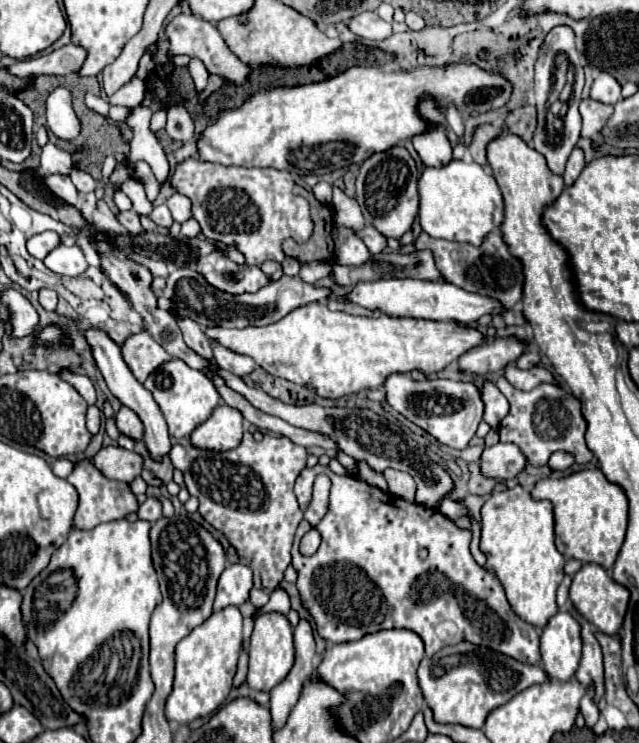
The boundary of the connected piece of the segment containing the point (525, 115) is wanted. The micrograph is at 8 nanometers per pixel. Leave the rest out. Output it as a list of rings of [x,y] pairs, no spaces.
[[[524,105],[524,107],[518,107],[518,109],[510,111],[508,117],[506,117],[504,129],[512,135],[518,135],[526,143],[530,143],[532,135],[534,135],[534,129],[536,129],[536,107]]]

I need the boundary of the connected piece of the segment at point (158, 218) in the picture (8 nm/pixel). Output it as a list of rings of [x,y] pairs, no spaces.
[[[158,205],[158,207],[154,207],[154,211],[152,211],[152,221],[156,223],[156,225],[160,225],[160,227],[166,227],[166,229],[170,229],[170,225],[174,223],[174,219],[172,219],[172,215],[170,215],[170,209],[166,207],[166,205]]]

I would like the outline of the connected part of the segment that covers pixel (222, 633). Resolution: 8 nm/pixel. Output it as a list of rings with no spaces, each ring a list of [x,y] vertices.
[[[226,607],[212,613],[188,637],[176,645],[176,677],[172,693],[166,699],[166,719],[188,725],[194,719],[212,715],[230,695],[232,677],[242,641],[242,615],[238,607]]]

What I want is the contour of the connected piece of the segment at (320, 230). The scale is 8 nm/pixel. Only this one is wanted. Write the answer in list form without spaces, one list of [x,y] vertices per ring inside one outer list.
[[[296,185],[294,187],[296,195],[302,195],[310,203],[312,211],[312,221],[314,221],[314,233],[306,243],[296,243],[296,241],[284,241],[282,249],[288,257],[296,257],[300,263],[312,263],[312,261],[330,261],[334,259],[334,245],[332,239],[326,235],[326,215],[318,215],[316,209],[316,199],[310,191],[304,187]]]

